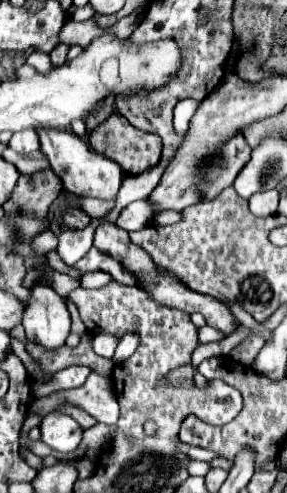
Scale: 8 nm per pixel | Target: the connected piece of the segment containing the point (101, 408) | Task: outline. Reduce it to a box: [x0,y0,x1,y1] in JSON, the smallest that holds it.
[32,370,118,424]

